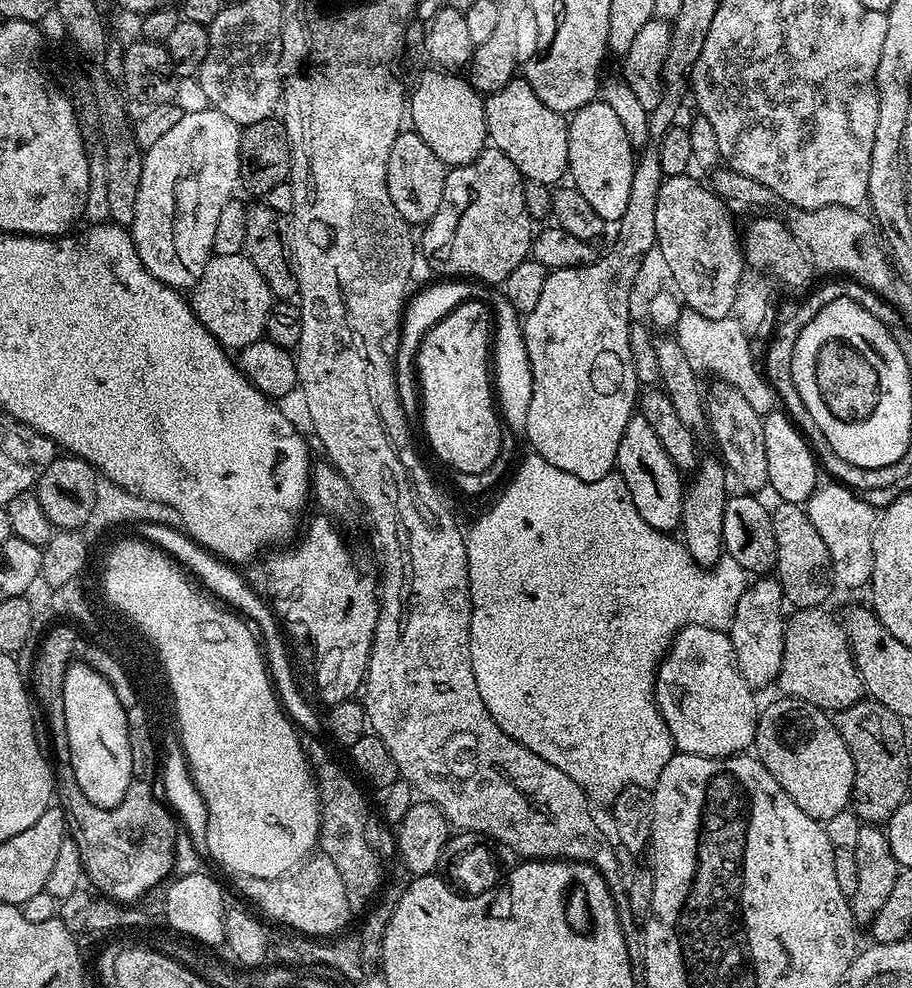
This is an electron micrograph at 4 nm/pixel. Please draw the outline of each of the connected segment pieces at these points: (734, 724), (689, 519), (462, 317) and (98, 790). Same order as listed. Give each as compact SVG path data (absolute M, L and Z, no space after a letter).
M706 626L683 628L676 633L672 645L656 669L656 704L679 751L695 756L734 756L744 754L755 745L758 707L754 690L742 678L736 665L732 639L727 631Z
M704 458L696 465L696 471L691 480L684 493L679 531L682 533L684 547L694 558L694 562L702 568L709 569L720 560L721 556L725 555L722 518L724 517L724 507L730 495L730 489L728 489L730 476L725 465L719 459L708 460L708 458Z
M468 300L457 303L452 311L447 312L444 317L436 321L436 324L424 336L420 343L420 350L416 354L414 361L418 369L418 392L424 395L424 432L428 435L428 444L432 447L432 452L444 464L449 464L453 473L465 471L466 474L478 474L486 470L498 456L500 444L500 429L502 427L501 417L498 415L497 405L494 403L494 384L490 379L490 308L480 300Z
M72 662L68 665L64 706L71 763L82 794L86 794L94 806L118 806L133 779L132 742L128 737L129 713L124 710L110 682L87 662Z

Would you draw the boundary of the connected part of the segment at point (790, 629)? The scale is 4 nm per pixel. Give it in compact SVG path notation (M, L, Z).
M823 607L801 608L787 617L782 666L774 684L784 691L781 693L785 697L805 700L829 714L835 714L865 699L866 693L843 623L824 611L828 610Z

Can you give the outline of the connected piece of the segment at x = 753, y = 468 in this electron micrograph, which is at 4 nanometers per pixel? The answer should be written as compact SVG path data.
M716 382L713 383L713 388L708 390L706 392L707 400L706 400L706 409L707 409L707 418L708 418L708 425L711 428L711 439L713 441L716 440L716 448L720 453L718 453L719 459L723 461L723 463L726 465L727 471L730 473L731 479L733 481L736 480L738 483L741 484L741 489L747 490L749 493L756 494L759 493L759 488L762 489L767 485L768 483L768 467L766 466L766 450L768 449L768 433L765 429L763 419L758 414L758 410L754 410L754 406L750 406L750 402L746 402L746 398L744 395L741 394L737 388L734 386L730 386L729 384L723 383L723 382Z

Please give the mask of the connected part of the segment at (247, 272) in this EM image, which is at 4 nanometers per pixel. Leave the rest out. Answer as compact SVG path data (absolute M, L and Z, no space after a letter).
M243 254L213 255L202 278L191 289L192 312L210 330L210 334L225 350L239 350L258 342L264 336L266 318L270 314L274 297L266 278L258 274L258 266Z

